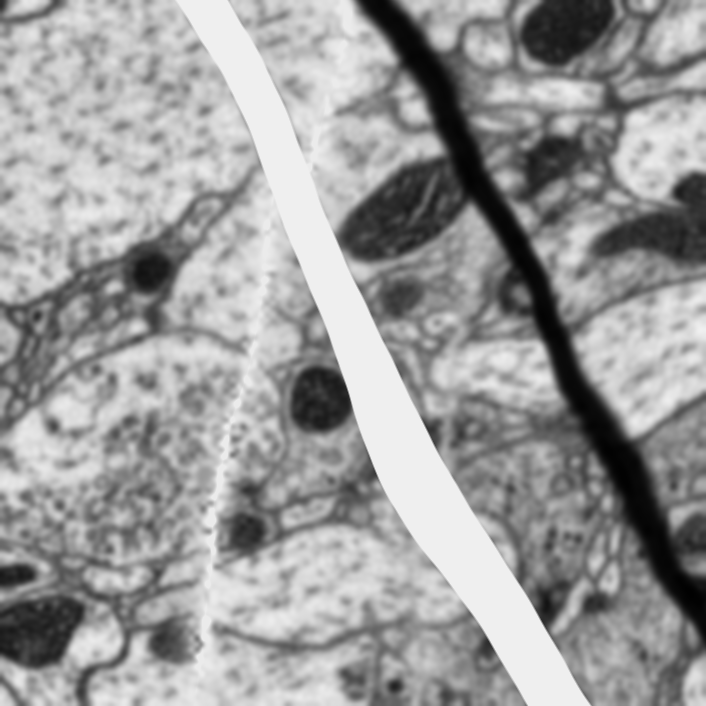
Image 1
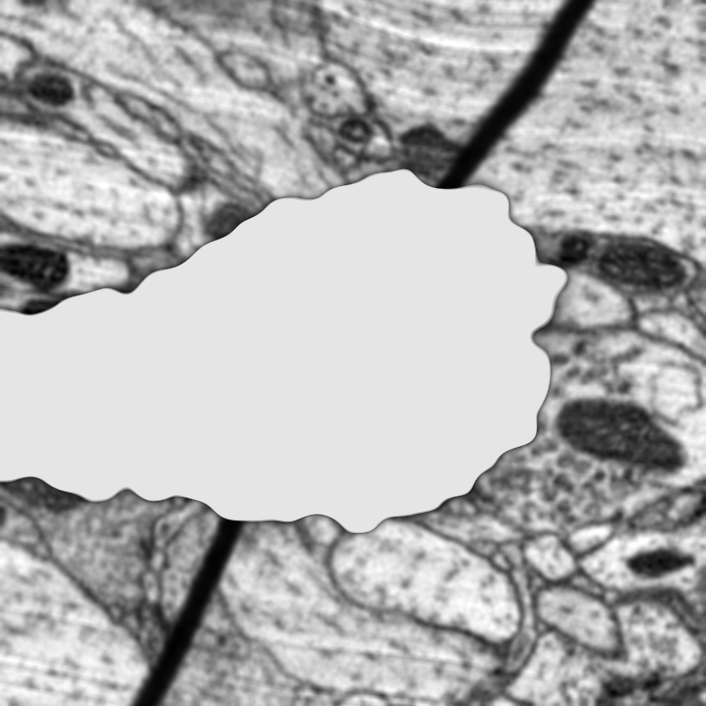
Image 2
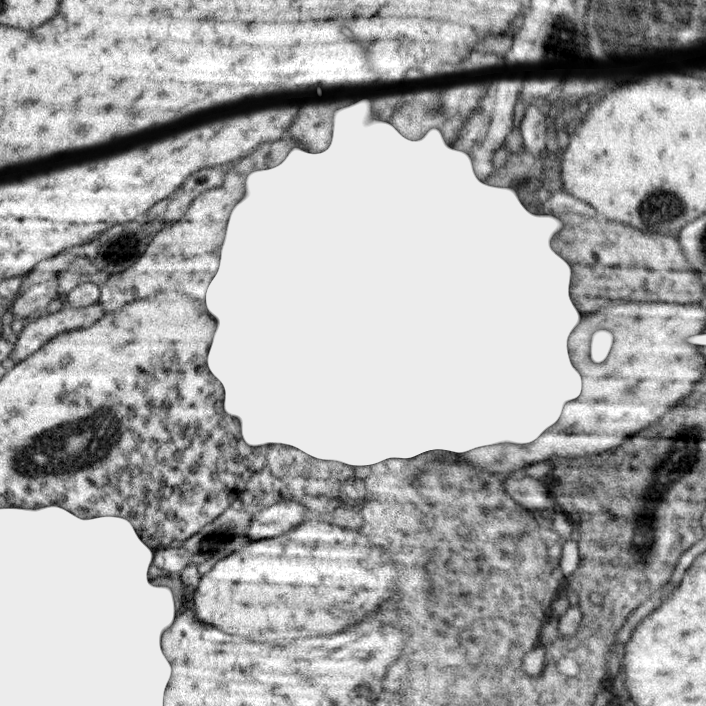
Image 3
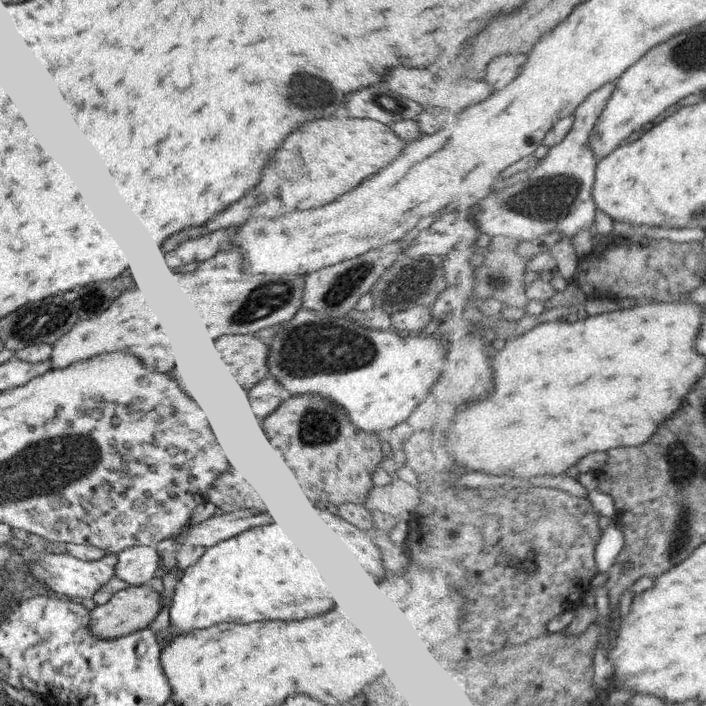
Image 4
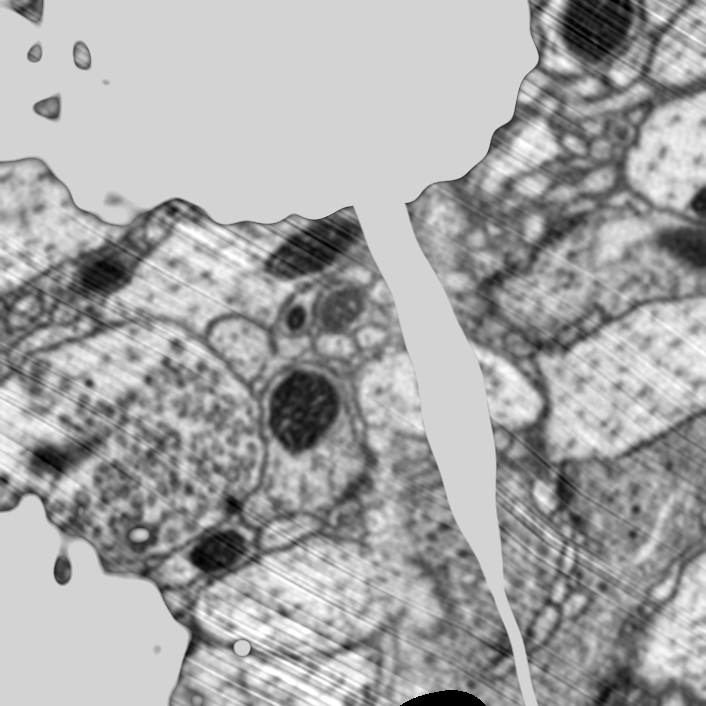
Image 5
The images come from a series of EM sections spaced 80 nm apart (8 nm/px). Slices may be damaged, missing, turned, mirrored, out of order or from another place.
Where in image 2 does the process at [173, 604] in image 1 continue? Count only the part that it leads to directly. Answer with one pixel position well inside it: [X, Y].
[564, 609]

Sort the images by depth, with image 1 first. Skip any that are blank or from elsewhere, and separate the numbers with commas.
1, 5, 3, 4, 2

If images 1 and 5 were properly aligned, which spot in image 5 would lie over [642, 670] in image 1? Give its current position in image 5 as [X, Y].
[617, 678]

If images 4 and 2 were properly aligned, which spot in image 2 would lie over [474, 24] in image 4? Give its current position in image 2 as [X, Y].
[269, 13]

